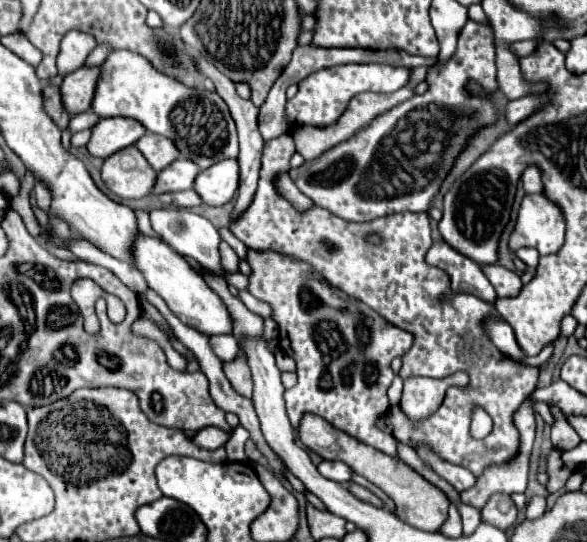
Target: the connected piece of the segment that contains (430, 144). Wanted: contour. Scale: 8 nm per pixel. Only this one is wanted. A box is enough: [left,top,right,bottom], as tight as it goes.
[289,19,499,223]

